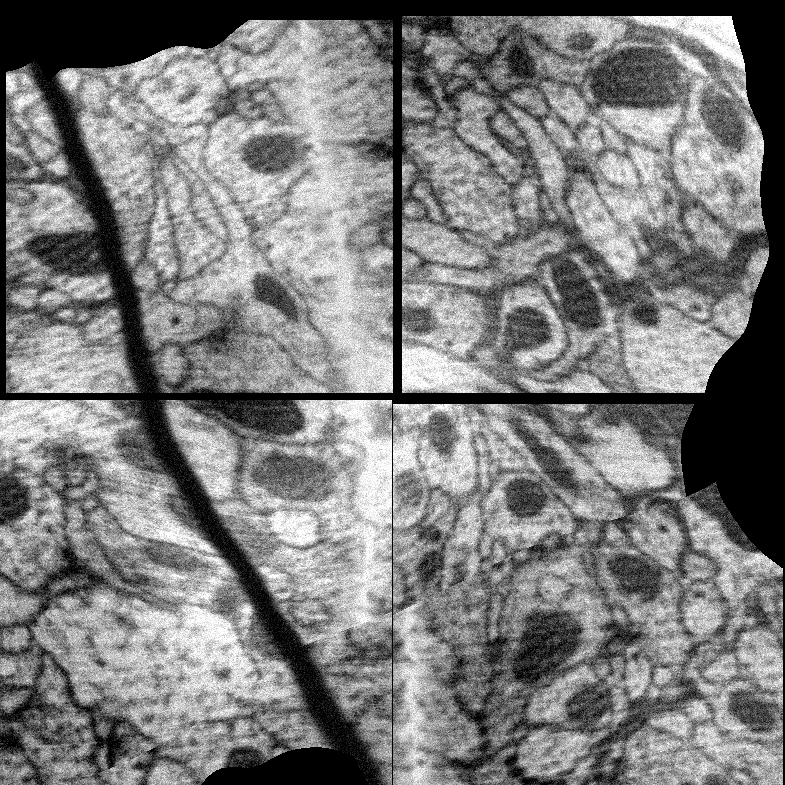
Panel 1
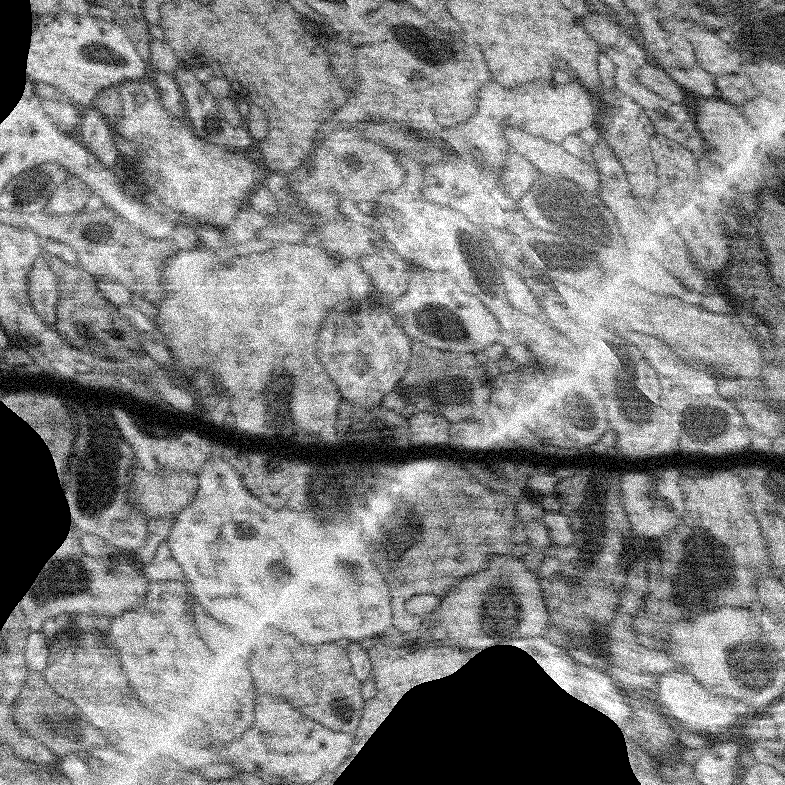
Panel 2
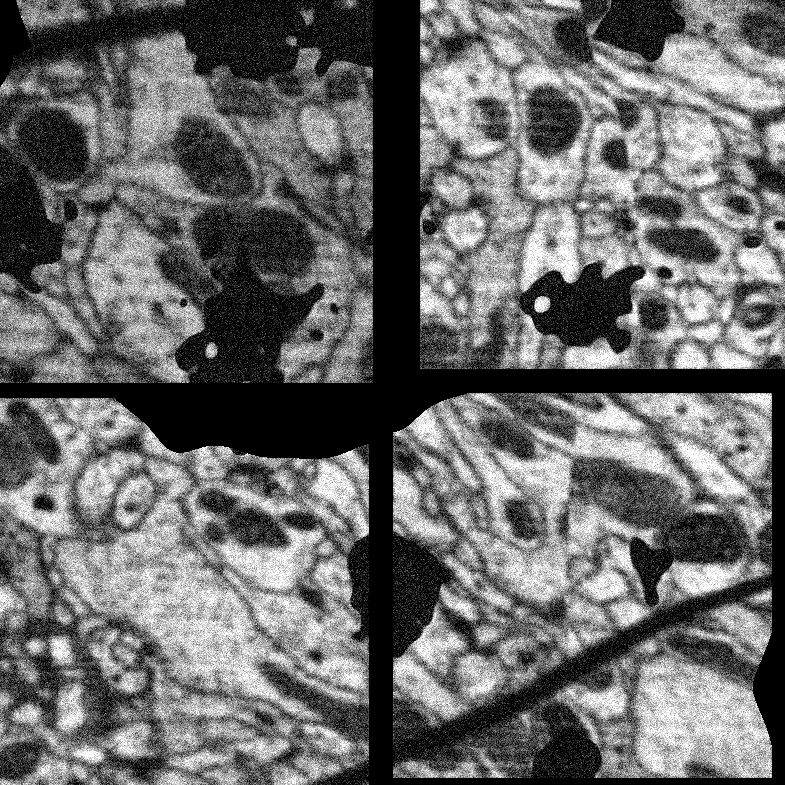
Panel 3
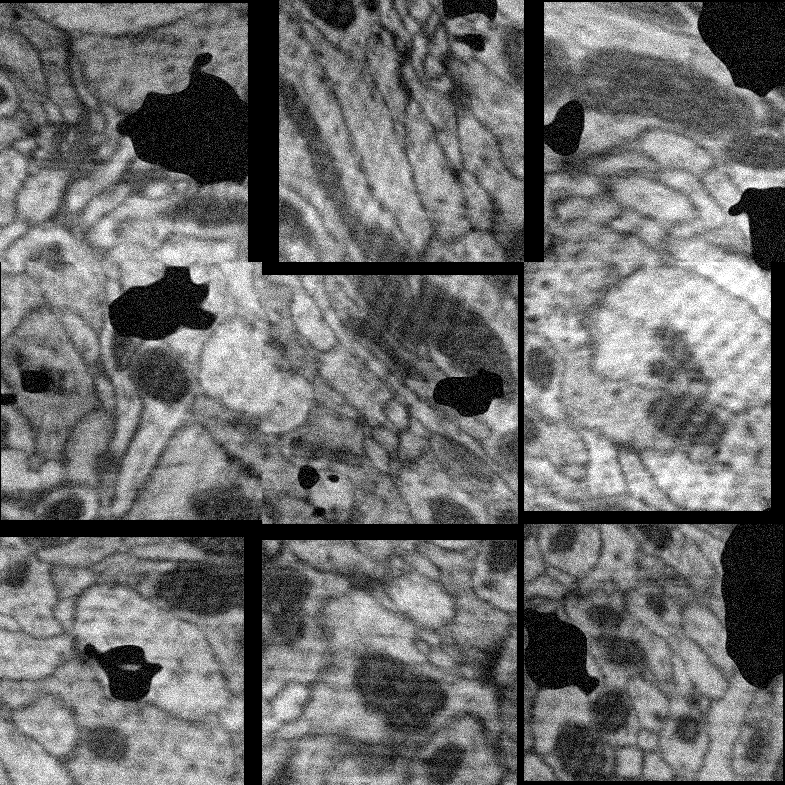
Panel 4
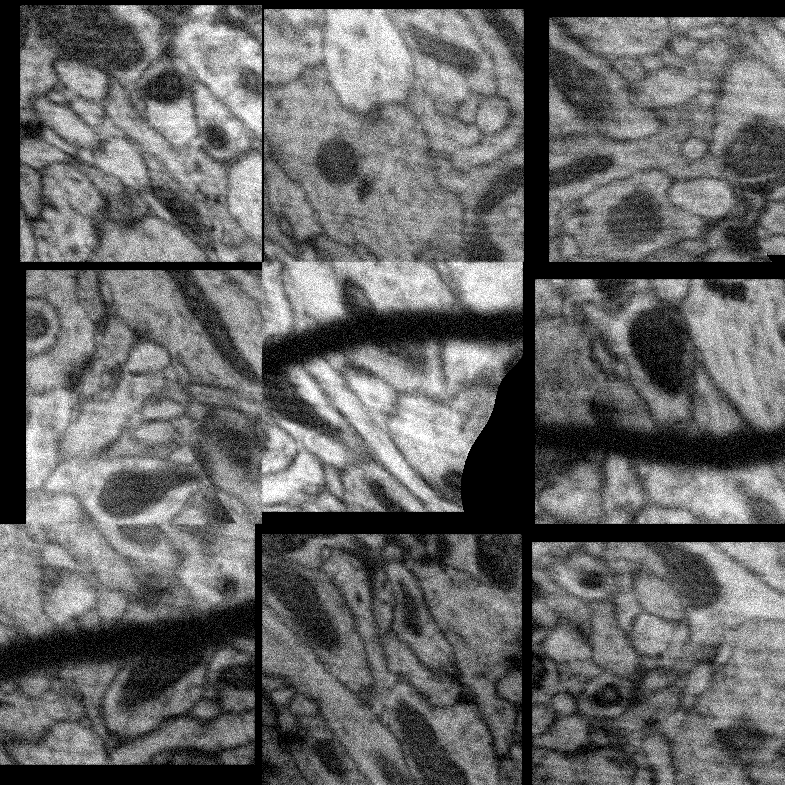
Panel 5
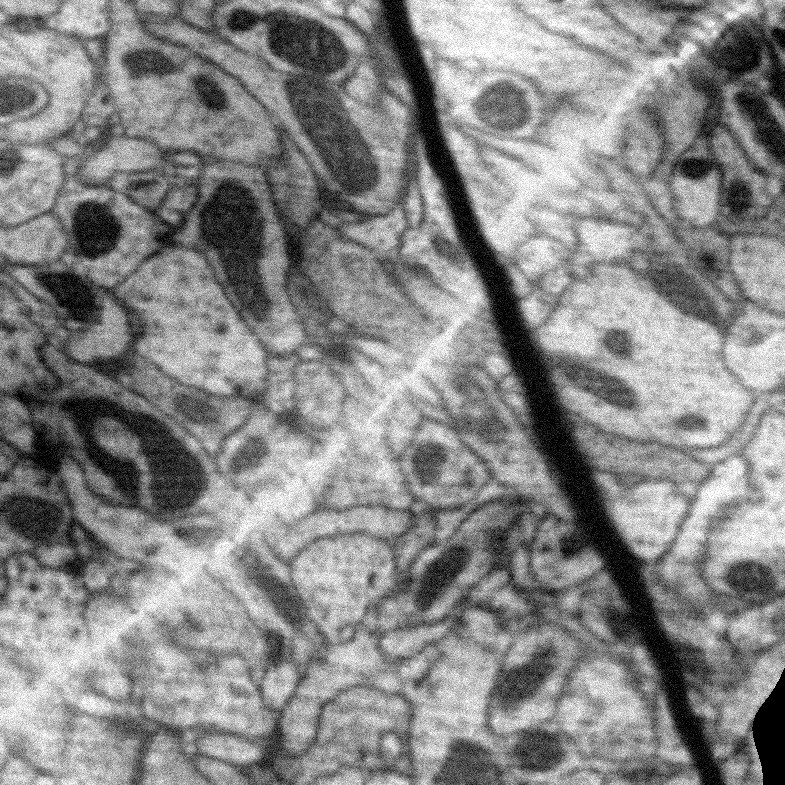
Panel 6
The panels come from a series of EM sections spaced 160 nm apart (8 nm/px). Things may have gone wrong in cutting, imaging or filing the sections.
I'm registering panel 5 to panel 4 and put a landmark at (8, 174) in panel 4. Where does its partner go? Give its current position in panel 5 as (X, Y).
(35, 429)

